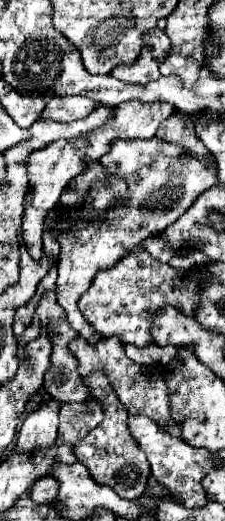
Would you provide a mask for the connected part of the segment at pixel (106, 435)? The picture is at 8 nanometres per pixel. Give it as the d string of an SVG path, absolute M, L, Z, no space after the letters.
M115 399L113 405L105 405L103 413L105 413L105 421L101 421L97 429L93 429L87 437L83 437L73 447L73 453L77 455L77 461L89 469L91 477L97 483L113 487L125 499L137 499L145 493L145 487L149 483L149 475L151 475L149 461L145 459L145 455L137 447L135 437L129 431L129 421L127 421L129 413L125 405L121 405L121 401Z

